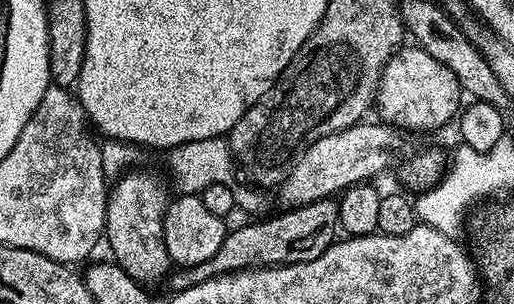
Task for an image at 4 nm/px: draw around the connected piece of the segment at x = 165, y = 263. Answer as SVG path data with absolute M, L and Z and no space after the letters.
M147 170L124 173L110 187L107 196L107 225L105 242L111 245L114 261L133 280L150 284L159 282L172 273L173 263L165 248L163 217L167 211L169 193L163 182Z

